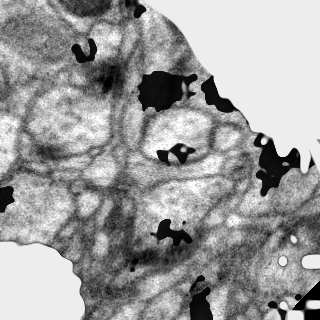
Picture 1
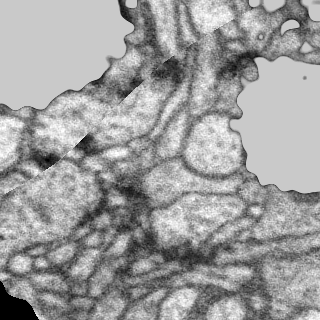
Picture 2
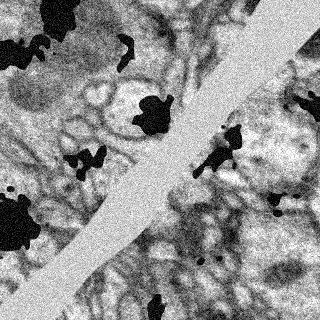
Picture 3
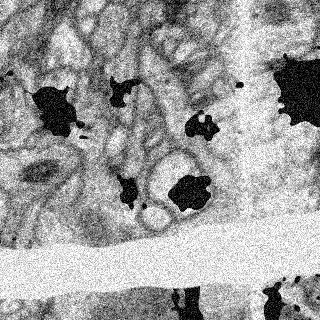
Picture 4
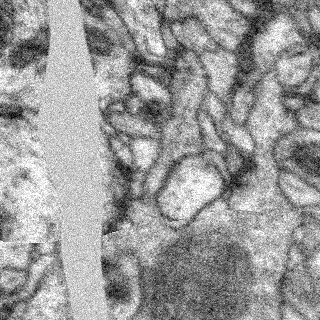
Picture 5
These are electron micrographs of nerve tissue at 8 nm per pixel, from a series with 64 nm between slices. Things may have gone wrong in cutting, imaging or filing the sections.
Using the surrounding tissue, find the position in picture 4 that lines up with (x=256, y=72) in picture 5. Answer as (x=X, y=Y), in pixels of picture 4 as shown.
(x=93, y=85)

